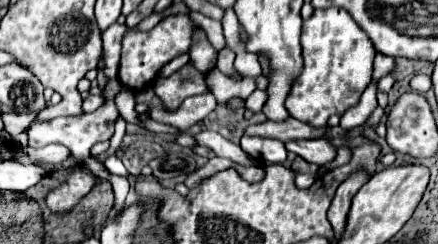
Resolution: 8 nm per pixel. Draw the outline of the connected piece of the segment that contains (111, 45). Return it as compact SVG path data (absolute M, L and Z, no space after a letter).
M114 23L114 25L110 25L110 29L106 29L102 33L106 77L116 77L116 73L118 73L118 63L120 63L120 59L118 59L118 45L120 45L120 41L122 41L122 37L124 37L126 31L128 31L126 25Z

